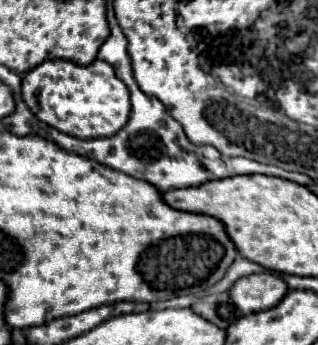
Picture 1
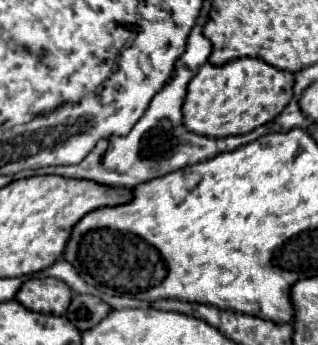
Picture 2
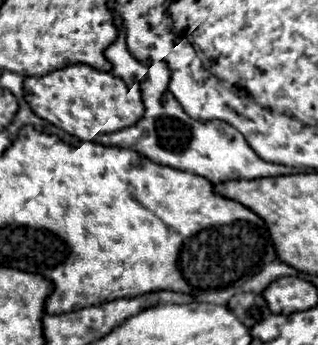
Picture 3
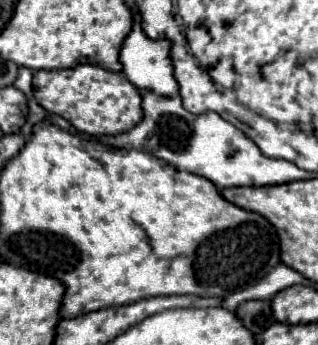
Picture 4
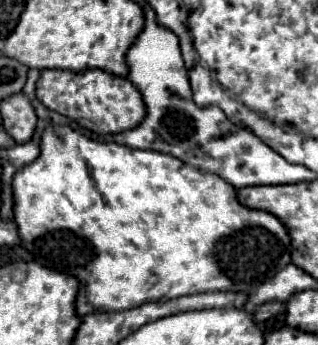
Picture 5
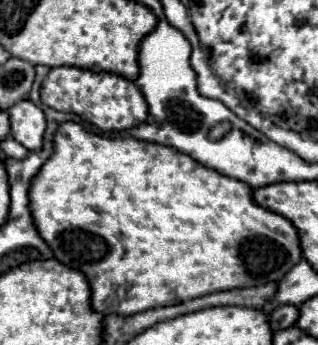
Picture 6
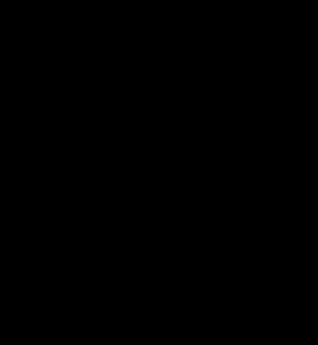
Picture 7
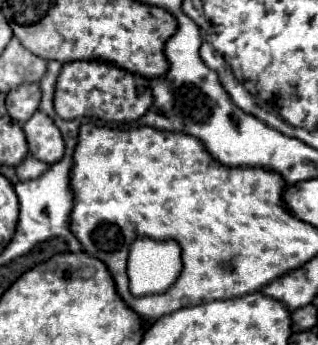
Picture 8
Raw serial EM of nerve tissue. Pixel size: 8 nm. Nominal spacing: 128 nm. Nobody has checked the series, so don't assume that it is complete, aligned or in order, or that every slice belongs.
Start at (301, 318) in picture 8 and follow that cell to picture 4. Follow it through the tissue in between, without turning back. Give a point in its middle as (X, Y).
(256, 316)

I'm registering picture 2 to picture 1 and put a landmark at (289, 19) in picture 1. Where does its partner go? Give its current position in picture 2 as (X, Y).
(28, 19)

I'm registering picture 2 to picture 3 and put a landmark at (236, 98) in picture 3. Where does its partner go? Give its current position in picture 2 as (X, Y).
(86, 103)

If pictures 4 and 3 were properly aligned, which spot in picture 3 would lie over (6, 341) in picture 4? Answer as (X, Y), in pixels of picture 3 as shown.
(11, 336)

